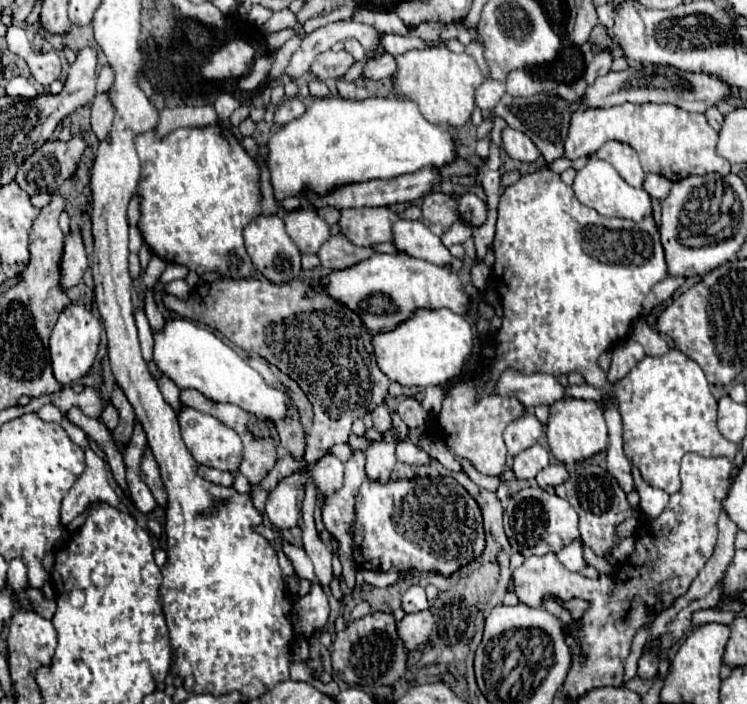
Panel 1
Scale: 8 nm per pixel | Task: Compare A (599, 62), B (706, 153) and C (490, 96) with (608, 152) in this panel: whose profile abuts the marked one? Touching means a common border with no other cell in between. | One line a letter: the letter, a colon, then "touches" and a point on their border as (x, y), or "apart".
A: apart
B: touches (630, 147)
C: apart

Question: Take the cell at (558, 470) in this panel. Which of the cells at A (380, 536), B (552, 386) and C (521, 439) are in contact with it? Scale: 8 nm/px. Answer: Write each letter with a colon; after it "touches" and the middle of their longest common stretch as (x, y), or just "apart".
A: apart
B: apart
C: apart

